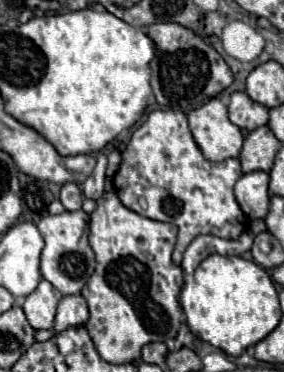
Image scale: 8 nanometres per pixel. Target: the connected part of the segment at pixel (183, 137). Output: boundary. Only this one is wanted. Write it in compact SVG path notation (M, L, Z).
M154 110L132 134L122 152L122 162L114 176L114 188L126 208L146 218L178 226L178 244L172 252L172 260L174 264L180 264L186 246L196 236L212 234L234 240L248 228L248 218L240 210L232 190L240 176L242 170L238 158L222 162L210 162L204 158L182 112Z

